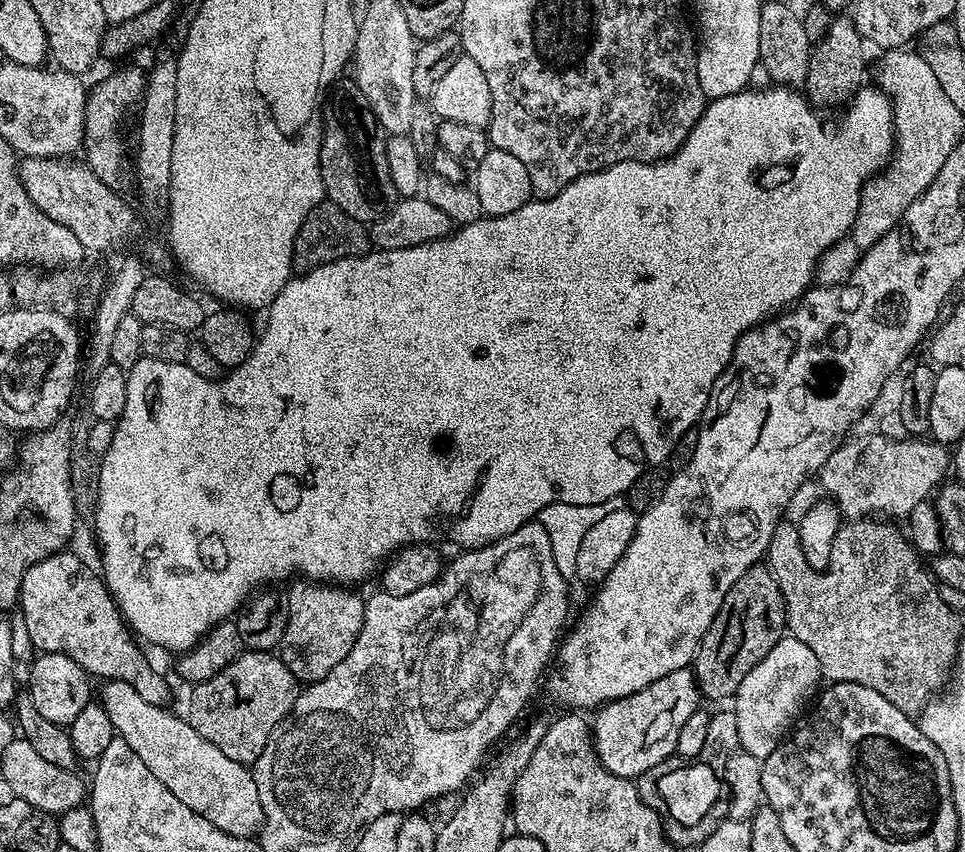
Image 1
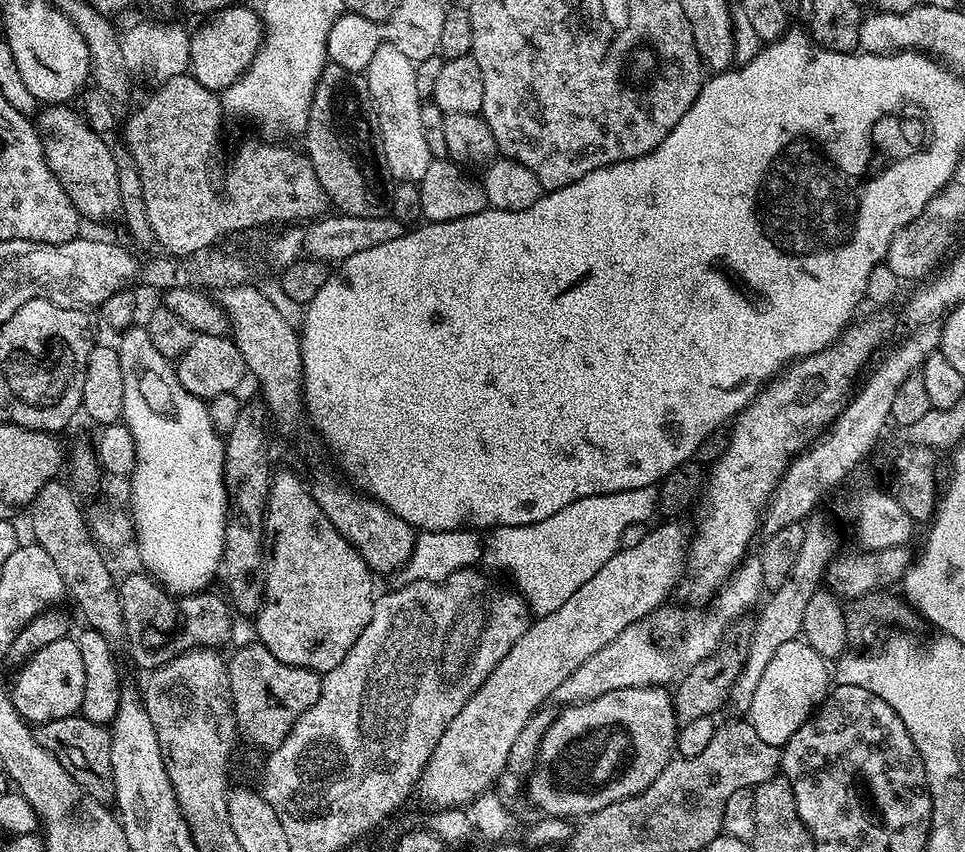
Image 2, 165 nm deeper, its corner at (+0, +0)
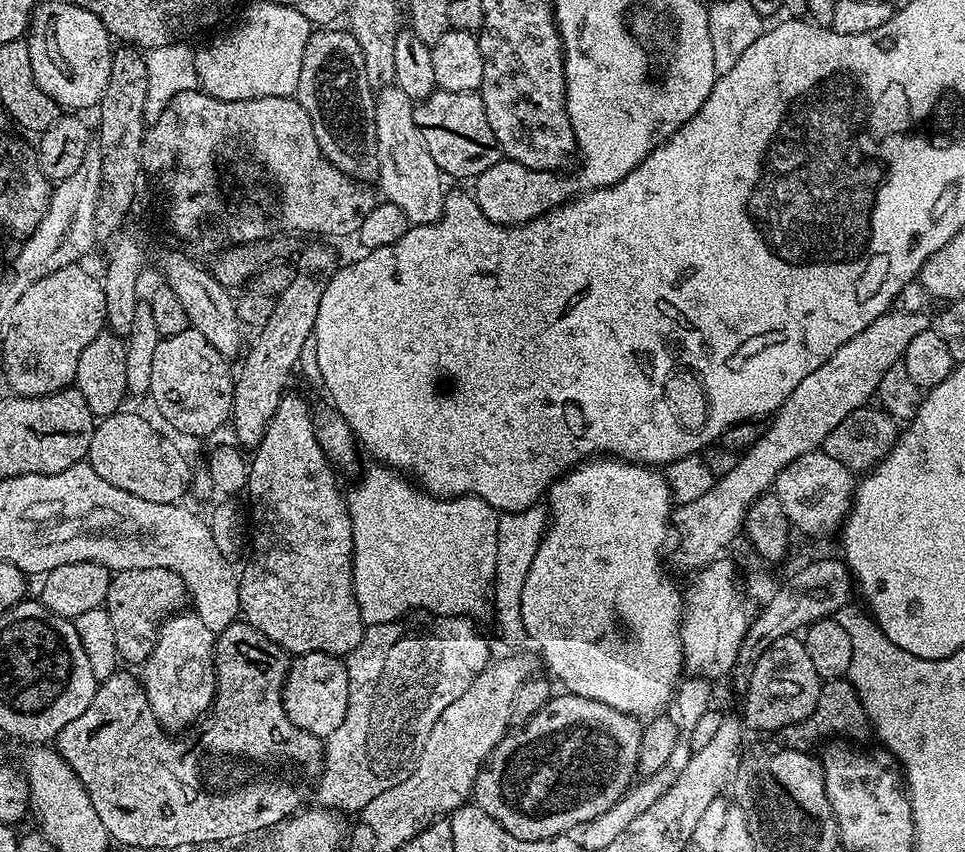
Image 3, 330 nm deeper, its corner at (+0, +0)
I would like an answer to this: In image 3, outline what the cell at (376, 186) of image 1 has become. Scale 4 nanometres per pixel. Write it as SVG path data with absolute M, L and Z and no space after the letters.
M324 26L312 32L294 96L310 114L314 138L318 138L324 157L352 180L375 181L380 175L376 96L367 81L362 48L352 33L340 26Z

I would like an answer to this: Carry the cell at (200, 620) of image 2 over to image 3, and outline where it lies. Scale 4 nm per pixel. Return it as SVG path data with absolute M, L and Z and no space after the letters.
M126 570L117 572L110 582L106 607L110 622L114 622L114 642L125 661L139 665L154 650L160 626L169 616L179 613L184 603L189 603L188 585L174 570Z

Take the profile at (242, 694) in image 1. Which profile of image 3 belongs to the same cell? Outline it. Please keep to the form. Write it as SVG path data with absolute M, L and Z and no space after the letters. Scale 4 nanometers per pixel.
M301 652L291 661L288 670L288 680L284 684L284 709L294 722L302 730L310 734L327 738L342 726L346 718L346 706L348 705L348 666L347 663L339 656L322 654L321 652Z

